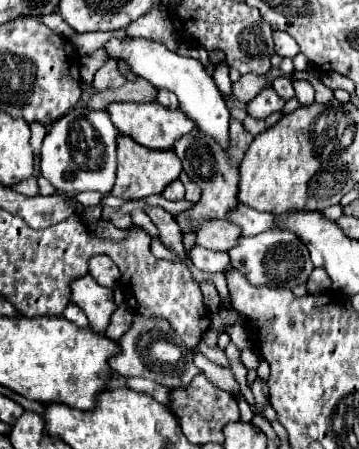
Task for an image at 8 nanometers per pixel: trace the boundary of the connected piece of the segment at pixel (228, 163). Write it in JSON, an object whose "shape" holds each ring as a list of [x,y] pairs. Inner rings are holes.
{"shape":[[[235,118],[229,120],[229,136],[231,136],[231,148],[221,148],[217,144],[217,140],[209,138],[207,134],[201,134],[199,130],[195,130],[193,134],[187,134],[185,138],[181,138],[181,142],[177,142],[175,146],[175,154],[181,158],[183,168],[187,174],[191,174],[193,182],[199,184],[201,188],[201,198],[199,202],[195,202],[189,210],[181,210],[175,214],[175,222],[181,228],[183,234],[183,246],[185,250],[191,250],[197,246],[197,238],[195,232],[189,232],[189,222],[193,220],[227,220],[227,214],[231,210],[235,210],[239,206],[237,202],[237,182],[239,182],[239,160],[243,158],[245,150],[249,148],[247,142],[251,142],[251,134],[243,128],[243,124]]]}

